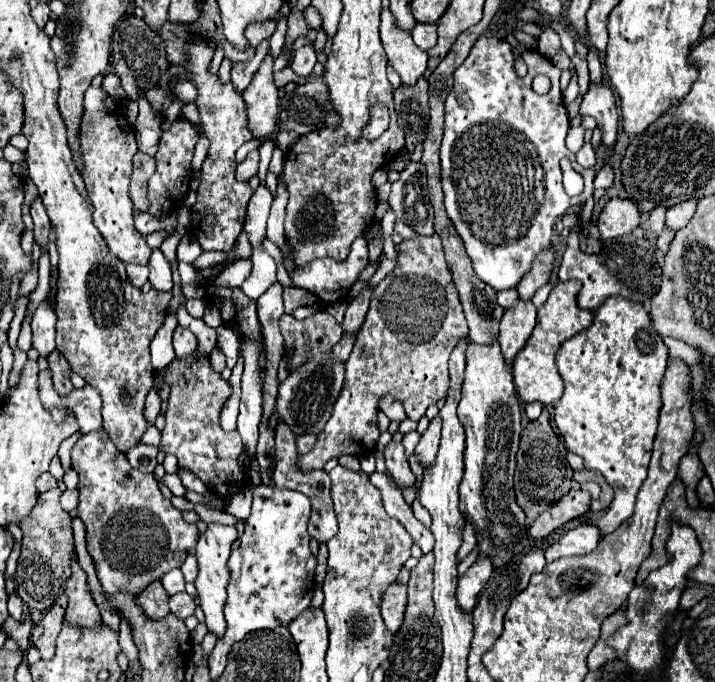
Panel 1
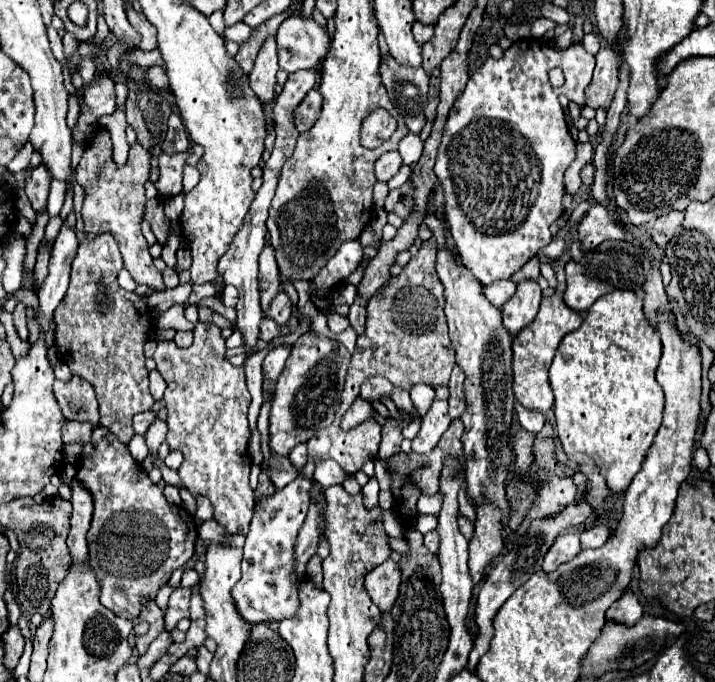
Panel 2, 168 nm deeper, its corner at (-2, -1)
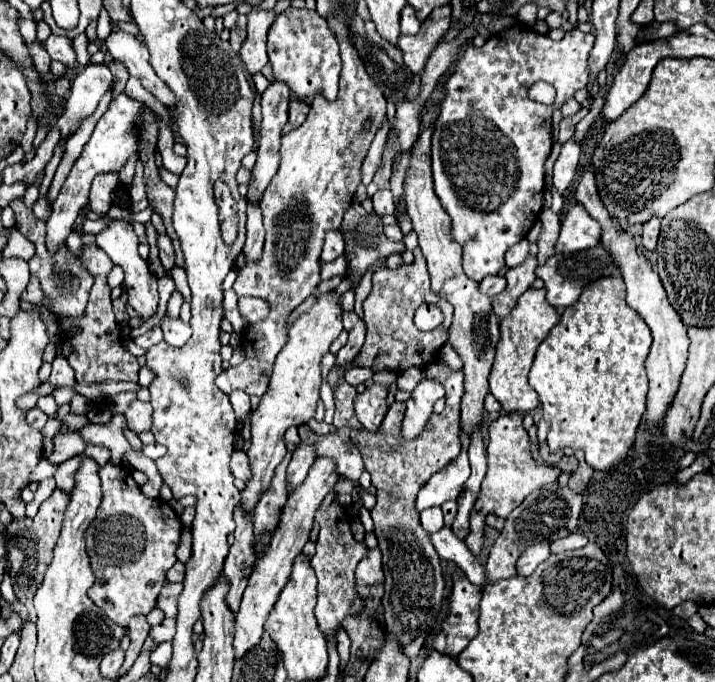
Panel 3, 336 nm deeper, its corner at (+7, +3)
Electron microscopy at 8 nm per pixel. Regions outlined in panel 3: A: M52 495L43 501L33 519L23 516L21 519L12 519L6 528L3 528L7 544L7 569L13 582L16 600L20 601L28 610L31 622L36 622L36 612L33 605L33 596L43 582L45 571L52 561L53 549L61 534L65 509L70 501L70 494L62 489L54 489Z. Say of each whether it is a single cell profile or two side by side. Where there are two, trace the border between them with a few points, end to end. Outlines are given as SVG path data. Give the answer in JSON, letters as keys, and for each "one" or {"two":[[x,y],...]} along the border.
{"A":"one"}

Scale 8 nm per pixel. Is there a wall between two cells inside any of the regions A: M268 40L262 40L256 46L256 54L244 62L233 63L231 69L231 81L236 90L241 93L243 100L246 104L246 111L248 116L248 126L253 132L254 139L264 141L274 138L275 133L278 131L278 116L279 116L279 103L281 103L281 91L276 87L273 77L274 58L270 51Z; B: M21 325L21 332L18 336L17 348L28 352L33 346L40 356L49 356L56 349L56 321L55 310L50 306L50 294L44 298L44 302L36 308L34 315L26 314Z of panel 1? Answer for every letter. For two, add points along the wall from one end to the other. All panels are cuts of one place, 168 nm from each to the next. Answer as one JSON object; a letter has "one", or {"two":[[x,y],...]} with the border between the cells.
{"A":{"two":[[268,51],[254,72],[241,93]]},"B":{"two":[[33,316],[30,320],[31,343],[33,345]]}}

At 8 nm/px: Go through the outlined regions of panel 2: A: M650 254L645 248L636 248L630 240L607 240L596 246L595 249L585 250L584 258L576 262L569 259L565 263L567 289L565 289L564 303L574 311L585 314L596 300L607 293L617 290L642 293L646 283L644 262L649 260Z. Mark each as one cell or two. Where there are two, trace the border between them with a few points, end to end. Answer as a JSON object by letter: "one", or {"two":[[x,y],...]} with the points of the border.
{"A":"one"}

